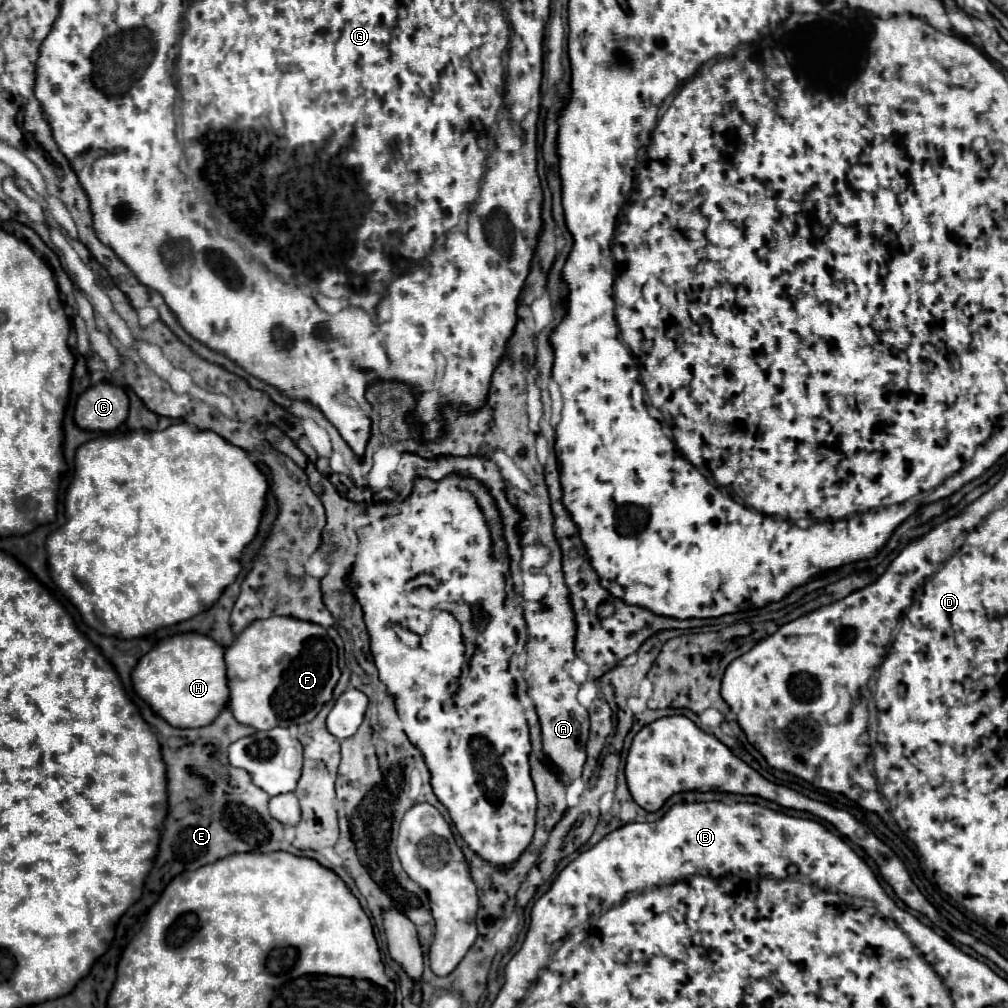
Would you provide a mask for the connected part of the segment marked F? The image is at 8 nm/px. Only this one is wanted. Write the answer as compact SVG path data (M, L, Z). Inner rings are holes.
M268 617L252 621L226 649L226 667L230 687L228 707L232 715L236 717L236 721L260 731L312 721L324 707L324 703L332 699L332 691L340 679L338 649L328 631L316 623L292 617Z

